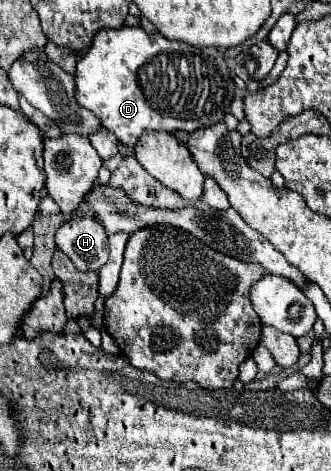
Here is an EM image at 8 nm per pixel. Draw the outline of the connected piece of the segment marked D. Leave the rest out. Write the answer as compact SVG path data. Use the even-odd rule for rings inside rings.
M128 25L122 29L104 29L94 35L90 49L78 57L74 83L74 95L80 107L92 111L102 121L102 125L112 131L124 145L134 145L144 129L196 131L200 127L220 123L234 97L234 81L228 73L220 49L198 49L182 41L170 41L160 33L150 35L142 27Z

